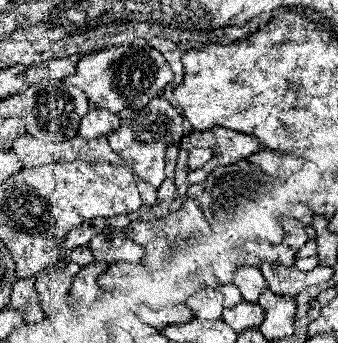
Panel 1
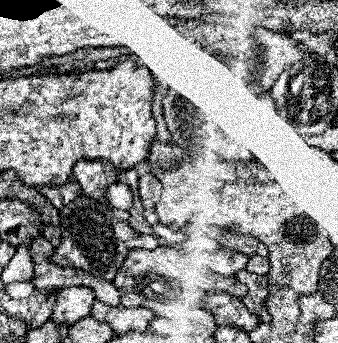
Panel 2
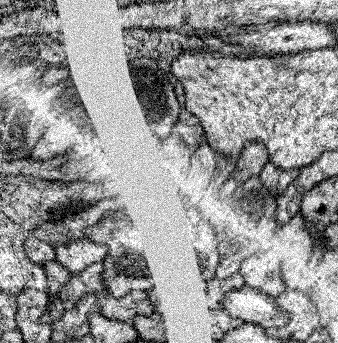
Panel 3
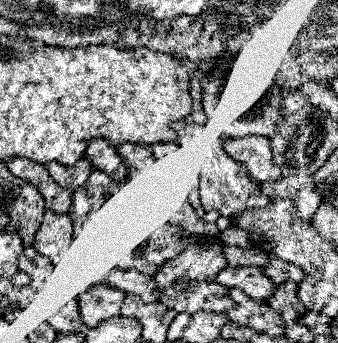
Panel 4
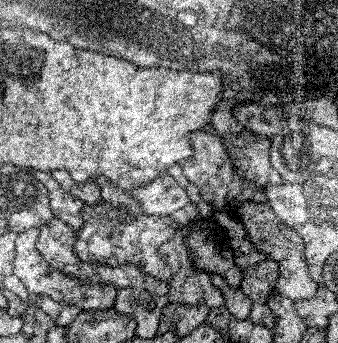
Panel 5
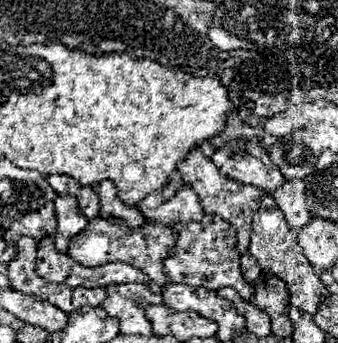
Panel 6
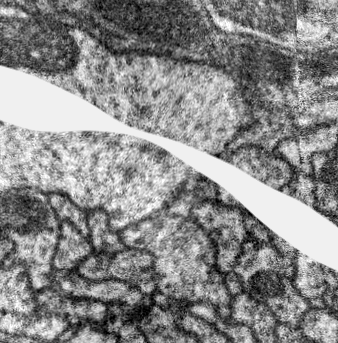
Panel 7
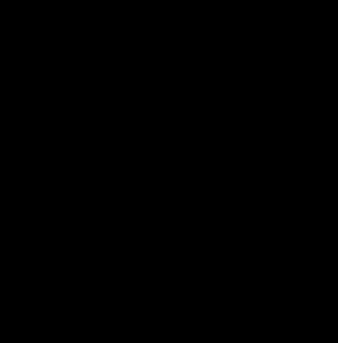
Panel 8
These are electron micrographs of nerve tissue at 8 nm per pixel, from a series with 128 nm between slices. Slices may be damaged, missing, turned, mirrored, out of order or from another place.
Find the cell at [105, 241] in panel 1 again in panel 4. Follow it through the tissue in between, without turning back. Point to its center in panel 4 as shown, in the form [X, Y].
[252, 279]

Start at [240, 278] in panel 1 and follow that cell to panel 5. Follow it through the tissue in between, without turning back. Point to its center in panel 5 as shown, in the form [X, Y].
[31, 269]

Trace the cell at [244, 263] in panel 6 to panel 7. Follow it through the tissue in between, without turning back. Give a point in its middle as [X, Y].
[234, 285]

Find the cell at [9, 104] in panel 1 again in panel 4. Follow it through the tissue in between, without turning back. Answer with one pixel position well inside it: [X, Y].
[304, 144]

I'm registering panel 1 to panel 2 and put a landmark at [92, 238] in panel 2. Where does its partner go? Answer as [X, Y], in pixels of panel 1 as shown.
[236, 208]

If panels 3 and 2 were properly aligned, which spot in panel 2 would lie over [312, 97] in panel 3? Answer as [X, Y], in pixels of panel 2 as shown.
[38, 125]

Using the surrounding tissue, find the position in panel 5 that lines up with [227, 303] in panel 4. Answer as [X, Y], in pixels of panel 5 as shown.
[212, 284]

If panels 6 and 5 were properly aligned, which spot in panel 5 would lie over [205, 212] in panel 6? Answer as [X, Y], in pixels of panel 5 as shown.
[201, 208]

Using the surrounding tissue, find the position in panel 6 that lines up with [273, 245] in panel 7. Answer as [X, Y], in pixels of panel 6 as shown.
[282, 225]

